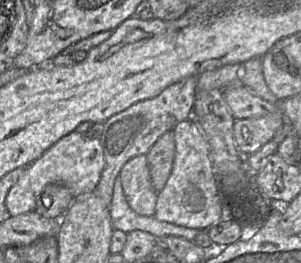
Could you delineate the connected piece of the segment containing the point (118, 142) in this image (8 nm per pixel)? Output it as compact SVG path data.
M199 75L188 76L165 88L158 96L139 101L103 123L100 136L105 165L95 190L103 202L110 206L116 178L124 164L138 155L147 155L156 141L180 122L192 118Z

